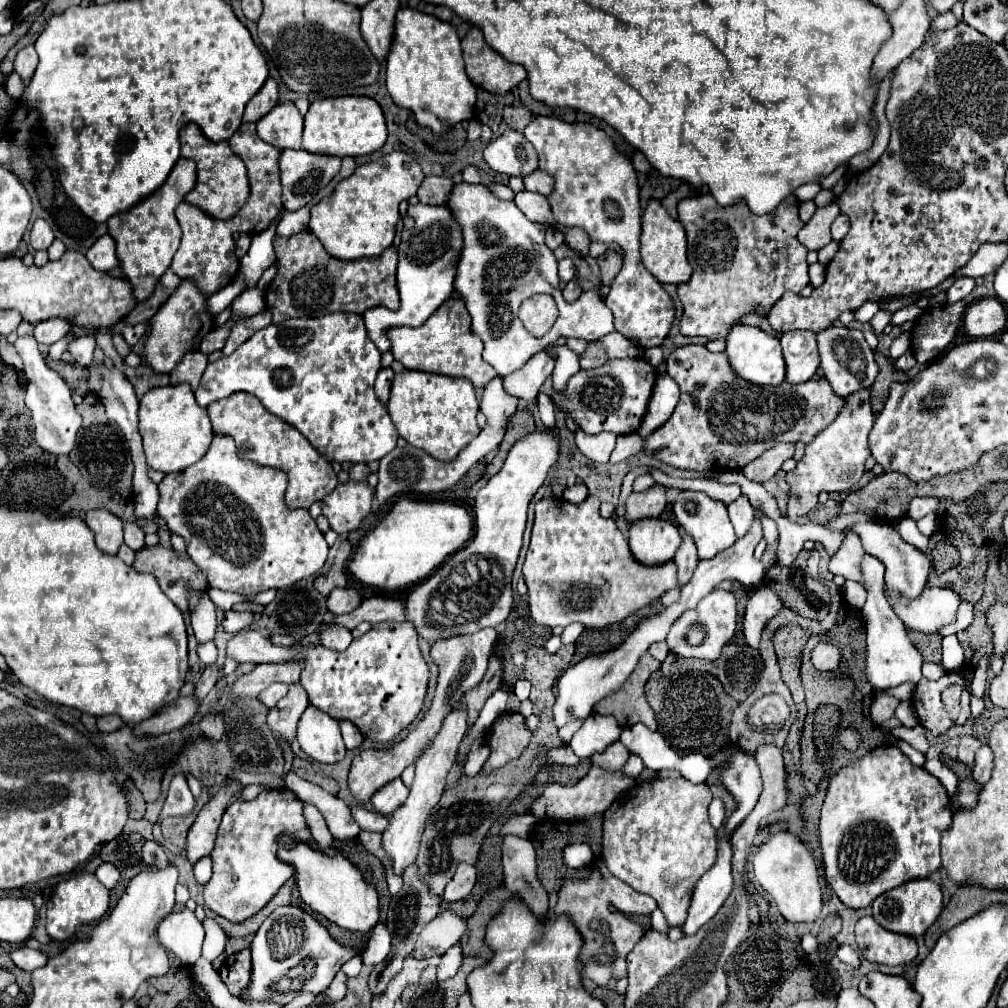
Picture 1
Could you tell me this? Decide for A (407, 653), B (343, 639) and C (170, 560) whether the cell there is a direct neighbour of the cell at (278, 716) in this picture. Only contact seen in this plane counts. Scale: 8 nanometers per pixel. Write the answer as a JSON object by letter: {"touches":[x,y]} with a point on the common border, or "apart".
{"A":{"touches":[306,692]},"B":"apart","C":"apart"}

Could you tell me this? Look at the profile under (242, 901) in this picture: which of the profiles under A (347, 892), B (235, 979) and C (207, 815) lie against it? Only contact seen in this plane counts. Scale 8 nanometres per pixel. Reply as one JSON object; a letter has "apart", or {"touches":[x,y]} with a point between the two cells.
{"A":{"touches":[292,868]},"B":"apart","C":{"touches":[218,826]}}

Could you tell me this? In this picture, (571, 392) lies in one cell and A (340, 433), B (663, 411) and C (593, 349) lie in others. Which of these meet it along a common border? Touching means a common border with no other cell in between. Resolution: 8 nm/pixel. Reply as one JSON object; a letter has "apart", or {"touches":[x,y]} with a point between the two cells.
{"A":"apart","B":{"touches":[648,404]},"C":{"touches":[594,368]}}

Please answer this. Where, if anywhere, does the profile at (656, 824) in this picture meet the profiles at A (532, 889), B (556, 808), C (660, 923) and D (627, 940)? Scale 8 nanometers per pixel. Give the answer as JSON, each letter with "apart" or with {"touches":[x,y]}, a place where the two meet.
{"A":"apart","B":{"touches":[618,796]},"C":{"touches":[664,917]},"D":{"touches":[627,883]}}

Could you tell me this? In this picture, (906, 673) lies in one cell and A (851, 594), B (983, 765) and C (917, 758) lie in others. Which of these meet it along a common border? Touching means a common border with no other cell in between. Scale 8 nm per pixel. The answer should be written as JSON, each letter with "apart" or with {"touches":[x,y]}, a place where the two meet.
{"A":{"touches":[866,596]},"B":"apart","C":"apart"}

